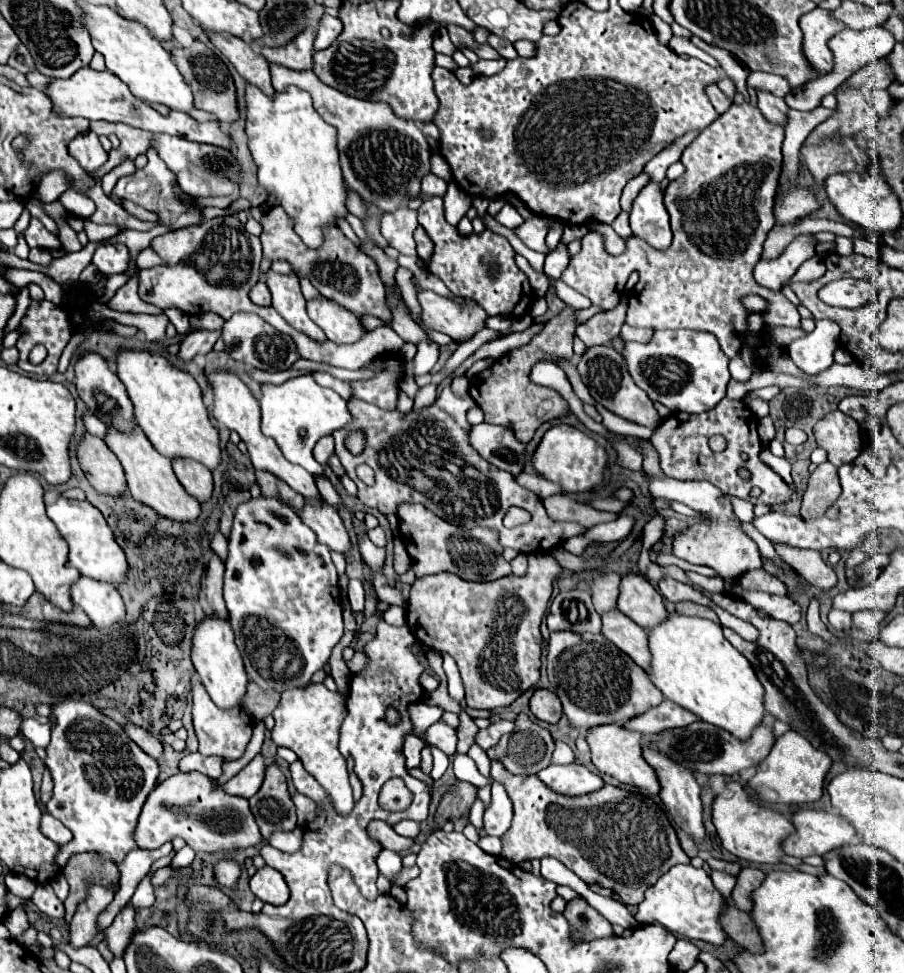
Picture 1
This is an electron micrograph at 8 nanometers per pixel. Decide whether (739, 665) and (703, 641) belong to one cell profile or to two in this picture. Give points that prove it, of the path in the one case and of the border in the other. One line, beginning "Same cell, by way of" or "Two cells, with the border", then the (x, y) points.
Same cell, by way of (719, 658)

